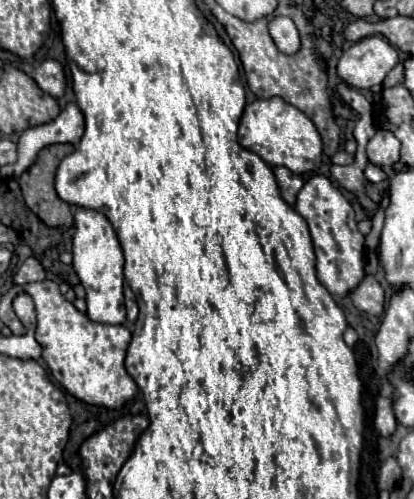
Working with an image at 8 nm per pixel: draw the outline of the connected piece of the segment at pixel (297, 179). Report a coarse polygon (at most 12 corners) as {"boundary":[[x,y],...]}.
{"boundary":[[273,167],[281,197],[295,205],[303,177]]}

